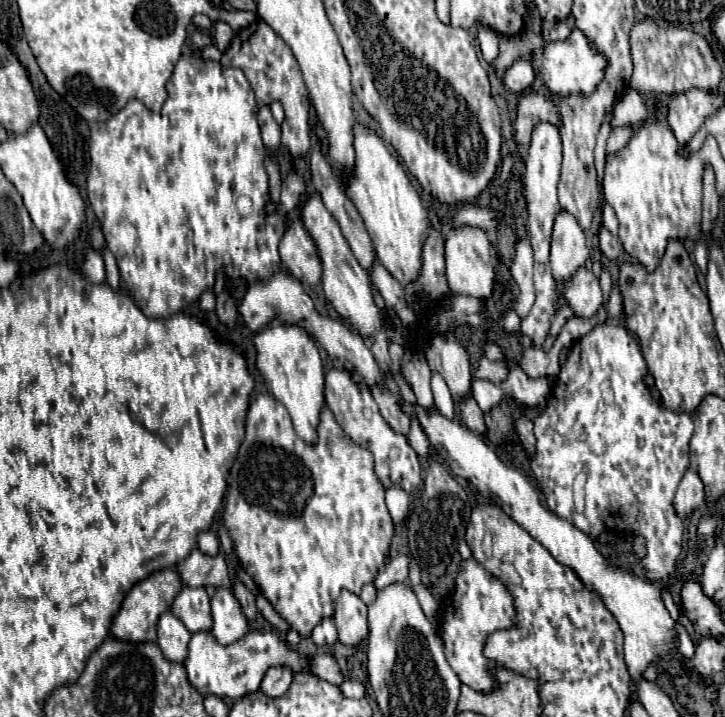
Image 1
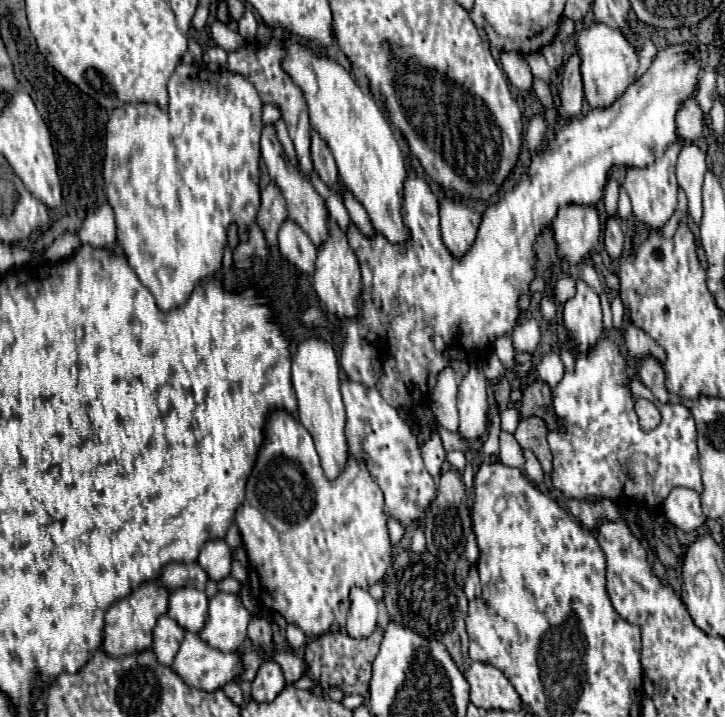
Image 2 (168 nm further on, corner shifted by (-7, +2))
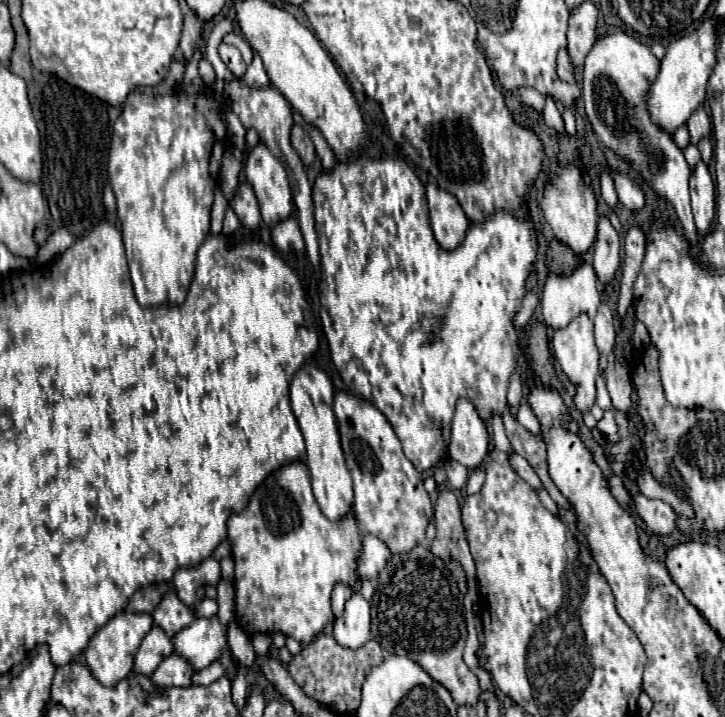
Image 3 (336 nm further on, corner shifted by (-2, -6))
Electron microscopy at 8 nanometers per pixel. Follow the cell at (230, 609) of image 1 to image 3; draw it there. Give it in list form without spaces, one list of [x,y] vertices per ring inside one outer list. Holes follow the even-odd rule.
[[[219,615],[197,617],[189,627],[173,637],[175,653],[185,657],[195,671],[209,667],[227,647],[227,627]]]

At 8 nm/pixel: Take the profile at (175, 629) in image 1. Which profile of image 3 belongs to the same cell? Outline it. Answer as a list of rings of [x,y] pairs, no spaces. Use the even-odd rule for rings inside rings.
[[[153,627],[139,645],[135,655],[135,669],[143,675],[153,675],[155,667],[169,655],[173,655],[171,637],[161,627]]]

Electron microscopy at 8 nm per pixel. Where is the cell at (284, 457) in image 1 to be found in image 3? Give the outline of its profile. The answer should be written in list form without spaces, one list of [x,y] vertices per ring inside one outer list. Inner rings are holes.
[[[301,459],[279,467],[263,479],[247,507],[227,519],[227,540],[233,545],[235,559],[235,617],[249,635],[255,631],[283,633],[297,639],[301,645],[309,645],[335,621],[329,603],[333,587],[345,583],[355,589],[359,581],[355,567],[359,567],[359,547],[363,547],[363,541],[355,511],[351,509],[339,521],[329,521],[313,497],[309,469]]]

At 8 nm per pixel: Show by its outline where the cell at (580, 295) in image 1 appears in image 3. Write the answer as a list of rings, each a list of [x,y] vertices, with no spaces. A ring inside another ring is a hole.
[[[579,315],[567,327],[555,331],[555,335],[551,339],[551,347],[553,347],[553,355],[559,361],[561,369],[565,371],[565,375],[571,379],[571,383],[577,389],[577,395],[575,395],[577,409],[589,411],[589,407],[595,403],[595,377],[597,377],[597,369],[599,369],[599,351],[595,345],[593,319],[589,315]]]

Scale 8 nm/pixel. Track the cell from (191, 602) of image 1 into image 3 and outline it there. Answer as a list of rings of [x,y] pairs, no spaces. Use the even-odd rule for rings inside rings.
[[[169,591],[163,601],[153,611],[153,621],[159,625],[167,635],[179,633],[183,627],[189,627],[195,621],[195,613],[191,607],[187,607],[175,591]]]

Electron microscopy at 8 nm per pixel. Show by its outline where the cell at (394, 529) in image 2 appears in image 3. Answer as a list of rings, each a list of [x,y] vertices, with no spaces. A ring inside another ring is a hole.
[[[365,535],[357,567],[359,579],[375,579],[379,571],[385,567],[387,559],[391,559],[391,551],[387,551],[387,545],[381,539],[375,539],[375,535]]]

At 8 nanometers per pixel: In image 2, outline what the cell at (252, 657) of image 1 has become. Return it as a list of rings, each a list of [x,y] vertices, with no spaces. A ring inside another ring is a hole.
[[[186,633],[174,657],[172,669],[190,687],[216,691],[216,687],[224,687],[226,683],[238,679],[242,673],[242,663],[236,651],[212,651],[212,647],[204,647],[204,643],[200,643],[196,633]]]

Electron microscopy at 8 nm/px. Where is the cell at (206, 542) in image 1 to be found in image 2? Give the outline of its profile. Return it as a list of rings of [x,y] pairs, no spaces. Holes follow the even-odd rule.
[[[216,539],[216,541],[208,541],[202,547],[196,563],[204,567],[204,571],[211,579],[220,582],[231,574],[231,560],[232,551],[226,545],[226,541]]]

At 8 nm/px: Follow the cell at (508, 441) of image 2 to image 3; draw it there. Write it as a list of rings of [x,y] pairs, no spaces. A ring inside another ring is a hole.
[[[511,451],[511,453],[509,453],[509,465],[511,465],[513,471],[515,471],[521,479],[525,479],[533,489],[539,489],[539,487],[541,487],[539,477],[535,475],[533,467],[527,463],[525,457],[521,457],[521,455],[517,455],[515,451]]]

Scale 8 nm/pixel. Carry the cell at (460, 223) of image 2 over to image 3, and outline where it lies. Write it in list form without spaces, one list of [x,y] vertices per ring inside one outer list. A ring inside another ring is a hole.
[[[431,183],[427,185],[427,201],[435,241],[445,251],[453,251],[455,247],[459,247],[459,243],[463,243],[469,229],[465,211],[453,195]]]

